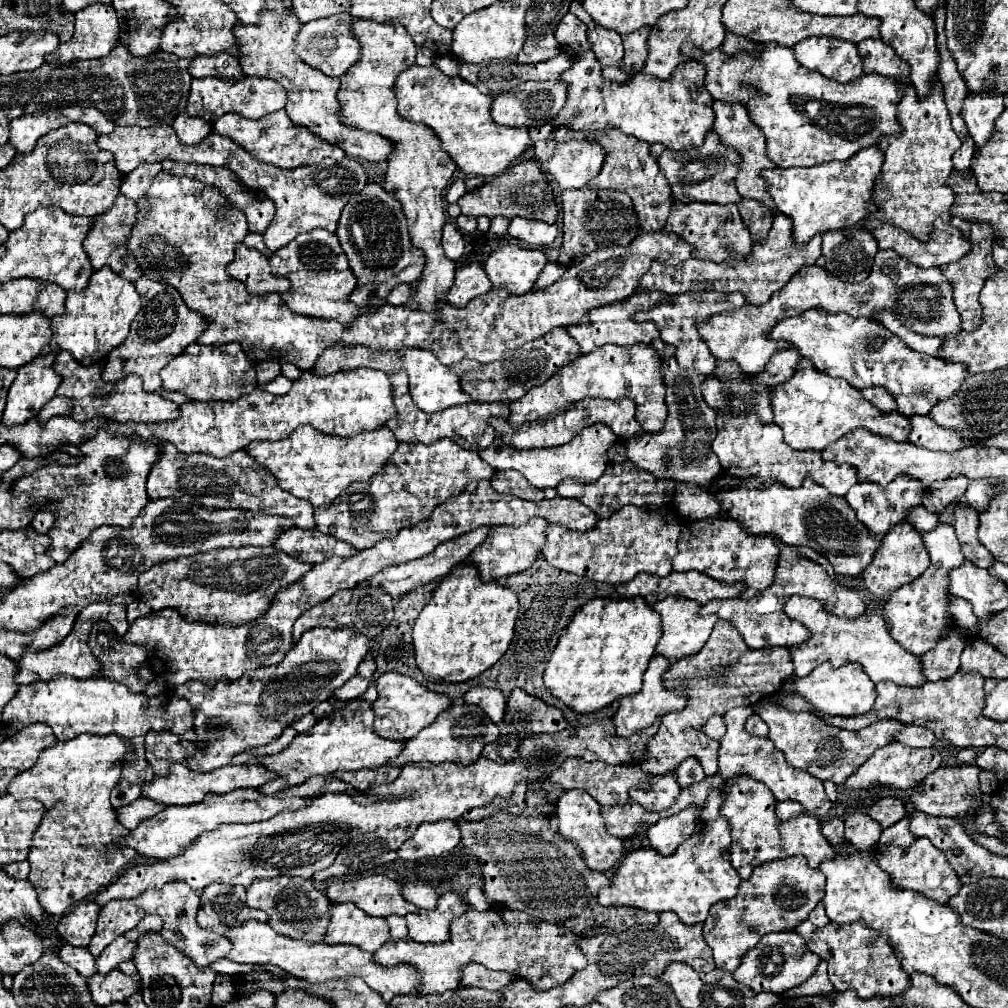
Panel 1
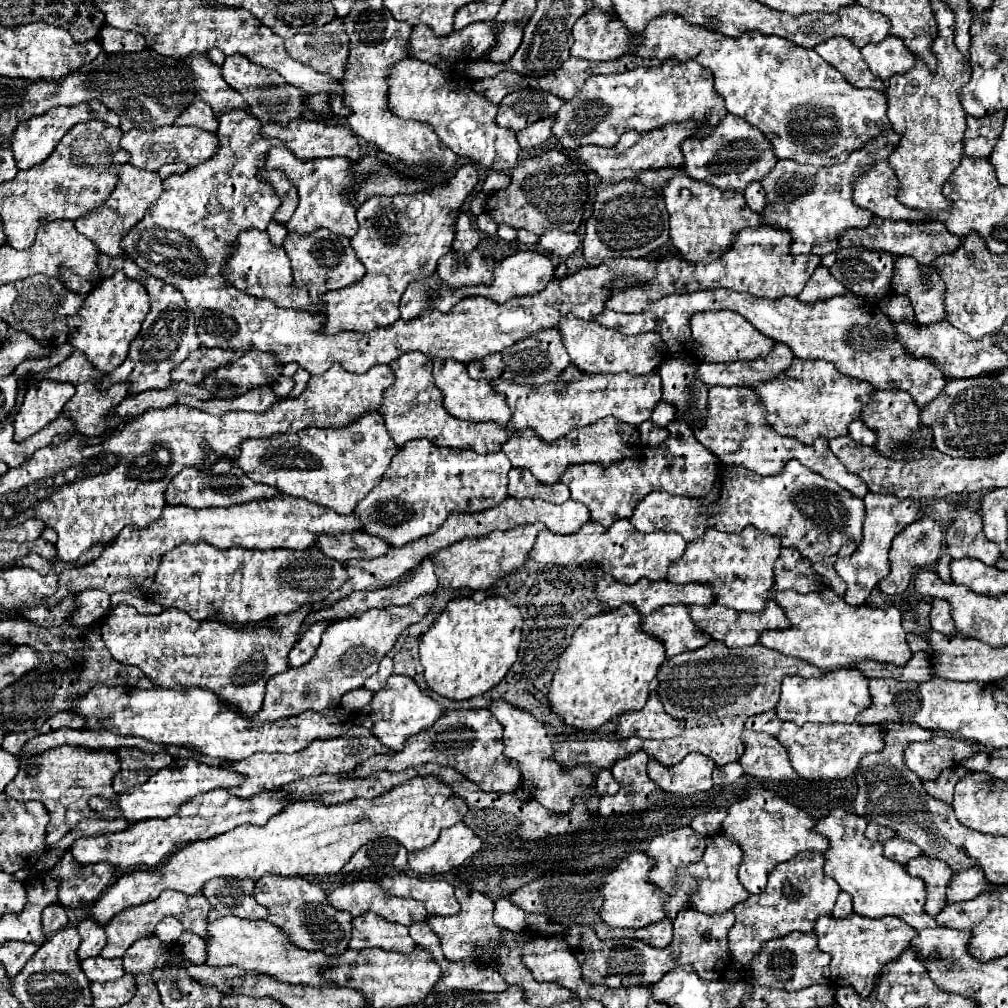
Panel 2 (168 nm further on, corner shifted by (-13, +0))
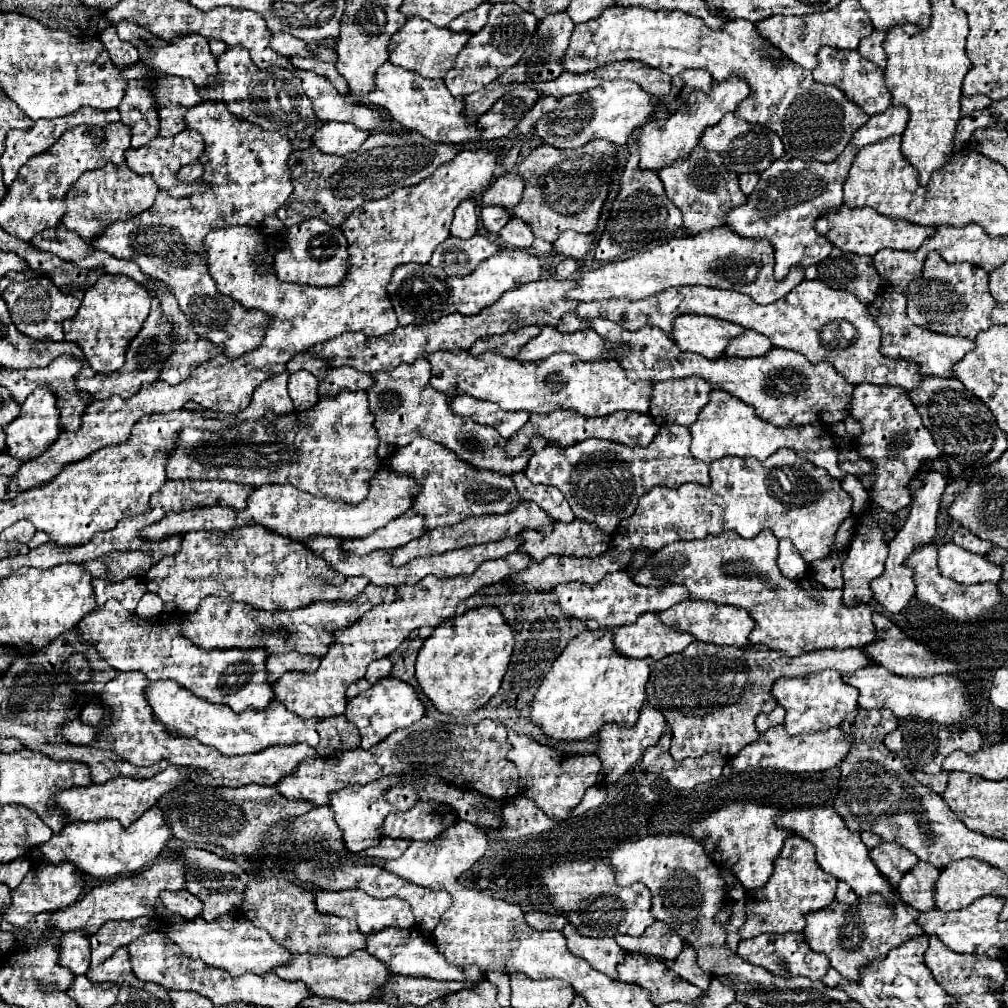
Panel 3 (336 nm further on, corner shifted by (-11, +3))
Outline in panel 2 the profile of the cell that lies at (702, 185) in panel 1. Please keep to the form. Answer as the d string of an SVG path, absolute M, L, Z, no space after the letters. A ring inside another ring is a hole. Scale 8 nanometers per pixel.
M731 113L717 123L713 135L705 139L687 139L687 143L683 143L683 159L683 173L687 173L687 177L709 183L721 191L739 193L743 193L749 183L761 181L777 163L777 157L771 151L771 143L765 139L765 135Z

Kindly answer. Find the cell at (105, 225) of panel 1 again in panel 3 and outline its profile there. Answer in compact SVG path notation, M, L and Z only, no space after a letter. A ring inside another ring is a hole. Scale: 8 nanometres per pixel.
M107 164L105 168L85 172L77 180L77 184L73 184L73 188L67 192L67 200L65 200L67 210L65 210L65 216L61 222L69 230L77 232L85 242L91 242L111 222L129 220L129 218L139 216L141 212L149 210L155 202L157 190L159 190L157 184L153 180L149 180L149 176L137 176L133 170L129 170L127 164L121 164L121 166Z

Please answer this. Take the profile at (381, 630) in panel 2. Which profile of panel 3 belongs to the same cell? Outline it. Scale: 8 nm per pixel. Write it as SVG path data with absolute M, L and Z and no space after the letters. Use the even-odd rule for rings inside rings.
M525 552L509 554L507 558L499 560L485 560L471 576L453 576L453 578L435 578L425 576L419 584L413 586L399 586L397 600L391 604L379 604L371 608L357 624L345 628L335 634L335 642L329 648L329 654L321 660L321 666L315 674L305 672L289 672L281 676L281 680L273 686L275 698L287 704L287 708L303 718L333 718L345 712L347 698L345 690L349 684L361 680L367 672L367 666L373 660L387 658L409 634L421 626L439 626L441 622L449 620L457 612L457 604L473 596L481 586L497 584L513 572L521 572L529 566L529 556Z

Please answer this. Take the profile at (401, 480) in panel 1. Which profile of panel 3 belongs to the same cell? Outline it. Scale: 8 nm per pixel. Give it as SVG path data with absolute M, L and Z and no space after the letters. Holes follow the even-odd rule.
M417 438L409 446L399 448L393 456L389 456L389 462L393 462L395 472L409 474L421 484L421 494L415 498L413 510L425 516L427 530L439 526L453 526L469 516L507 514L523 502L523 498L517 494L511 476L489 470L477 470L471 464L459 460L449 448L429 438Z

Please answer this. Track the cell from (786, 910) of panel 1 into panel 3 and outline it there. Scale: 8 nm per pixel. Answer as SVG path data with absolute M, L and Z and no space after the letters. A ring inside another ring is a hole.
M789 836L779 858L773 862L773 874L769 876L768 882L747 897L747 922L739 930L741 938L753 938L763 932L801 932L805 928L805 916L809 912L827 908L835 900L835 886L837 880L825 874L815 862L813 844L801 836Z

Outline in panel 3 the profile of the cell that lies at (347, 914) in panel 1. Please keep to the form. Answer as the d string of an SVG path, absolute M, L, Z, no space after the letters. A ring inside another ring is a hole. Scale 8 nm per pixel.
M387 928L387 930L381 930L377 934L369 934L367 936L367 952L371 956L375 956L377 960L385 962L391 974L415 976L415 978L433 978L433 980L469 980L469 982L485 980L485 974L475 964L469 964L467 968L449 964L443 958L443 954L437 950L437 946L417 930Z

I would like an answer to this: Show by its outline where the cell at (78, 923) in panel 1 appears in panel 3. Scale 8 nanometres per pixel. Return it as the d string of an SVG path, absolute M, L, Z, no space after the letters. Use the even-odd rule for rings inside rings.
M65 932L59 944L59 964L69 968L75 976L89 970L89 938L81 932Z

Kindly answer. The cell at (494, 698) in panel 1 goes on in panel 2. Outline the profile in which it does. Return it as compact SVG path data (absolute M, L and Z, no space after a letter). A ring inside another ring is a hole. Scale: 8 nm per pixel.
M497 699L495 703L491 703L489 711L495 715L495 719L505 729L505 733L503 733L505 757L519 761L521 777L533 785L533 789L535 789L533 799L537 799L543 807L547 807L553 813L563 813L571 807L575 797L583 795L591 787L595 773L587 765L577 765L575 769L563 771L555 761L551 761L551 757L553 757L551 739L547 735L545 725L539 723L539 719L535 719L533 715L527 715L527 711L519 711L519 707L511 707L503 699Z

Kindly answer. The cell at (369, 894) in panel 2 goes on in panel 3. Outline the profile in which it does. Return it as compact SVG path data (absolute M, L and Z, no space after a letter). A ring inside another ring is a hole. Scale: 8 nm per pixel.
M343 890L343 892L315 892L315 906L317 912L327 912L327 914L335 914L341 918L353 918L359 926L361 934L373 934L373 932L381 932L385 928L413 928L413 912L409 908L409 904L401 898L373 898L367 892L361 890Z

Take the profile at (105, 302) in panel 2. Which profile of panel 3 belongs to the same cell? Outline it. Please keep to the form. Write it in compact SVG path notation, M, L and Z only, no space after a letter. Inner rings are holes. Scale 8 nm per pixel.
M103 274L99 276L97 284L85 290L79 312L71 320L63 322L65 340L79 344L93 372L115 372L123 366L127 346L143 328L143 322L149 316L149 308L149 292L135 280L127 276Z

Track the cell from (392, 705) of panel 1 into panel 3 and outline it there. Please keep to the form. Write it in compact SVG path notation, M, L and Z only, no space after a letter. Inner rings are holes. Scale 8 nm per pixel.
M385 678L379 680L377 684L373 684L369 690L361 692L359 696L351 698L347 702L347 710L345 710L345 718L349 722L353 722L359 728L361 734L361 748L369 750L371 746L379 744L381 740L385 740L389 734L393 734L399 728L407 728L413 722L417 722L419 718L425 716L425 708L419 700L419 696L415 694L413 686L405 684L399 678Z

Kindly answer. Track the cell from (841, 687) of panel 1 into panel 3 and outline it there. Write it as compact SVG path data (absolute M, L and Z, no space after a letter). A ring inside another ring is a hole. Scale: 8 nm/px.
M837 670L813 672L809 676L797 676L797 678L779 678L775 680L771 694L777 700L777 704L785 708L783 726L789 732L789 736L827 732L829 728L839 726L841 720L847 716L847 712L853 712L857 708L859 698L859 692L853 686L845 684Z

